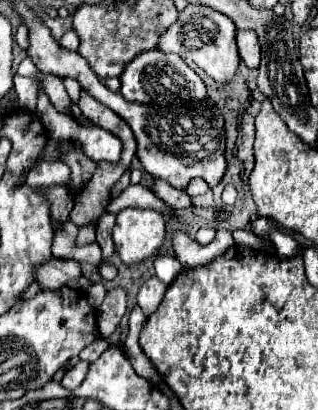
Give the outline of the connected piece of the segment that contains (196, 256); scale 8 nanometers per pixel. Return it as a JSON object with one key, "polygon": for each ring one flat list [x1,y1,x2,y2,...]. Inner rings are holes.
{"polygon":[[173,229,171,231,171,243,173,243,175,257,183,267,199,267,199,265,207,265,215,257,223,255,235,241,233,241,233,235,229,231,219,229,213,243,199,245,183,229]]}

